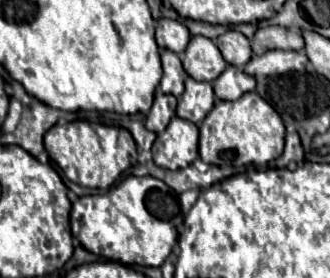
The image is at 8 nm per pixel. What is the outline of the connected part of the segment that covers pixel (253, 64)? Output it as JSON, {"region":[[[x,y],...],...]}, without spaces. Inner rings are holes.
{"region":[[[273,49],[265,55],[253,55],[251,61],[245,65],[245,73],[251,77],[271,77],[283,75],[289,71],[303,71],[307,65],[307,57],[299,51],[281,51]]]}

